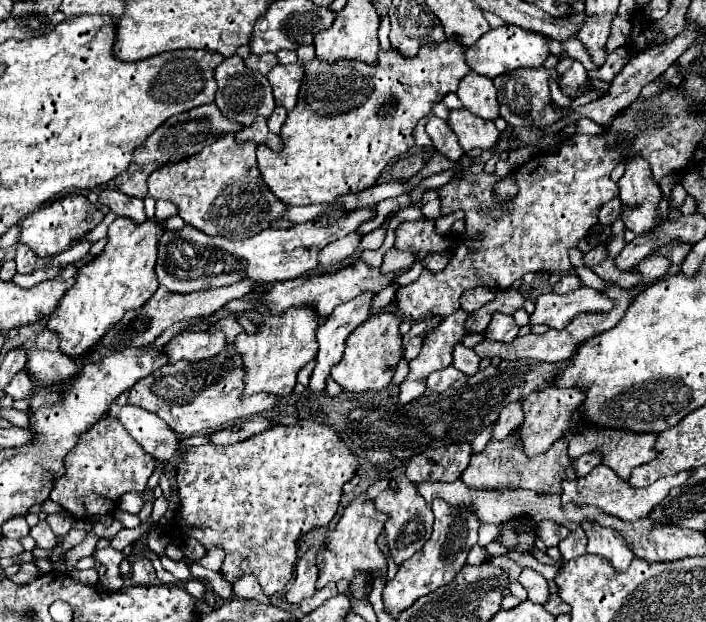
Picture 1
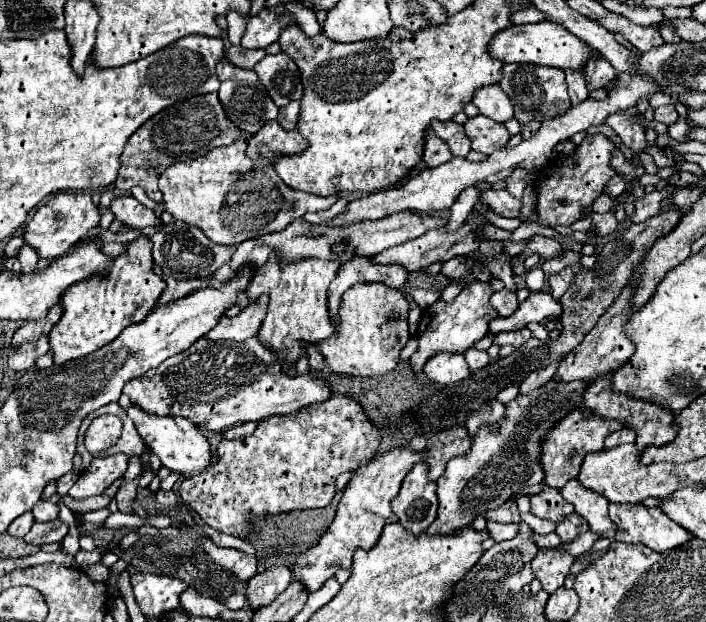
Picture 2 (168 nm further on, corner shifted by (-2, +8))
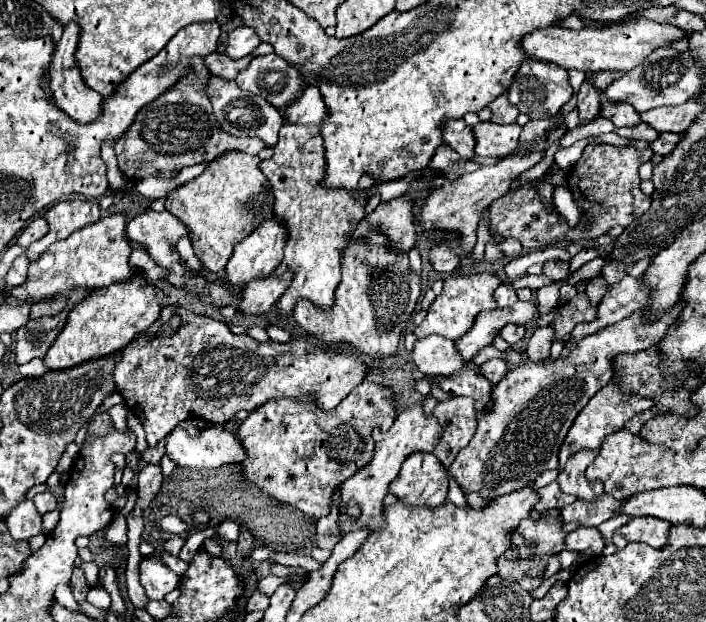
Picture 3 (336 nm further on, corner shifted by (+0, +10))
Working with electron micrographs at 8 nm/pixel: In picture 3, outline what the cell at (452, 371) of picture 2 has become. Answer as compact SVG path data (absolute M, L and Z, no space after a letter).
M427 336L415 342L413 360L425 376L451 376L463 370L463 358L449 338Z

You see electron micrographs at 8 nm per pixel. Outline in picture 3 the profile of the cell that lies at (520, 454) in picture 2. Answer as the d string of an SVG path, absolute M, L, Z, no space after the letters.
M677 302L669 312L665 312L657 322L647 322L645 310L637 310L629 318L617 322L617 326L607 326L589 338L583 338L567 356L547 362L525 362L509 372L509 376L499 382L493 392L493 406L487 414L479 418L479 426L471 442L457 454L451 464L451 476L459 482L463 492L479 492L483 498L495 498L501 494L509 494L513 490L523 488L537 480L543 470L551 470L559 466L559 448L577 418L577 414L585 408L585 404L613 378L613 358L623 352L639 352L645 348L657 346L661 338L665 338L665 330L669 330L669 322L681 314L681 306L685 302Z

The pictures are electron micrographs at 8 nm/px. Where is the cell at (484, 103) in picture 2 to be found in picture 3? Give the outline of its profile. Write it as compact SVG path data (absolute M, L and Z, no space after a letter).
M499 96L495 98L489 108L493 110L493 122L495 124L513 124L515 118L519 116L519 110L515 106L511 106L511 102L507 100L507 96Z

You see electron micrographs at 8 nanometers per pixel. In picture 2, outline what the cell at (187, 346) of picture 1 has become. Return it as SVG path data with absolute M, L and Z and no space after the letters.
M261 296L257 302L249 304L245 310L241 310L241 314L237 314L235 318L221 316L219 324L215 324L215 328L211 328L211 332L207 332L207 336L203 336L203 338L243 342L251 336L257 336L265 308L267 308L267 296Z

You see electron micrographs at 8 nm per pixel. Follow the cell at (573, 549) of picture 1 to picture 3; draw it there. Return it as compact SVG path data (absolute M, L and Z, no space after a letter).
M603 494L597 502L581 502L575 500L573 504L561 510L563 522L579 522L581 526L599 526L601 522L617 516L621 508L621 500L611 498L611 494Z

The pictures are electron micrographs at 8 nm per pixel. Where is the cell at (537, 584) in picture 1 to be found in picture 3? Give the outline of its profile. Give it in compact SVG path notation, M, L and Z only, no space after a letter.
M577 528L575 532L567 534L567 550L585 552L589 556L599 556L605 548L605 538L597 528Z

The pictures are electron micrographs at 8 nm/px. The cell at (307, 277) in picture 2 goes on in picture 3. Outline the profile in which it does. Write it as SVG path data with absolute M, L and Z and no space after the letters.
M283 124L279 130L279 142L273 148L275 154L261 162L261 172L267 176L275 196L275 216L285 222L289 238L285 246L285 258L275 272L293 270L293 282L277 302L279 318L289 318L297 298L307 298L319 308L333 306L333 294L341 280L339 260L349 240L349 232L365 216L367 192L375 182L369 174L361 176L357 190L325 190L321 178L325 178L325 150L321 138L321 124L301 126Z

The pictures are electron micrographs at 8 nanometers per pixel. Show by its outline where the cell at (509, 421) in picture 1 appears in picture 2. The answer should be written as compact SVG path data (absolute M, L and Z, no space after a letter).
M551 362L547 368L541 368L541 370L535 370L531 372L523 382L521 382L521 388L519 388L519 394L527 394L531 392L533 388L541 388L543 384L547 384L551 380L551 376L555 374L559 362Z

